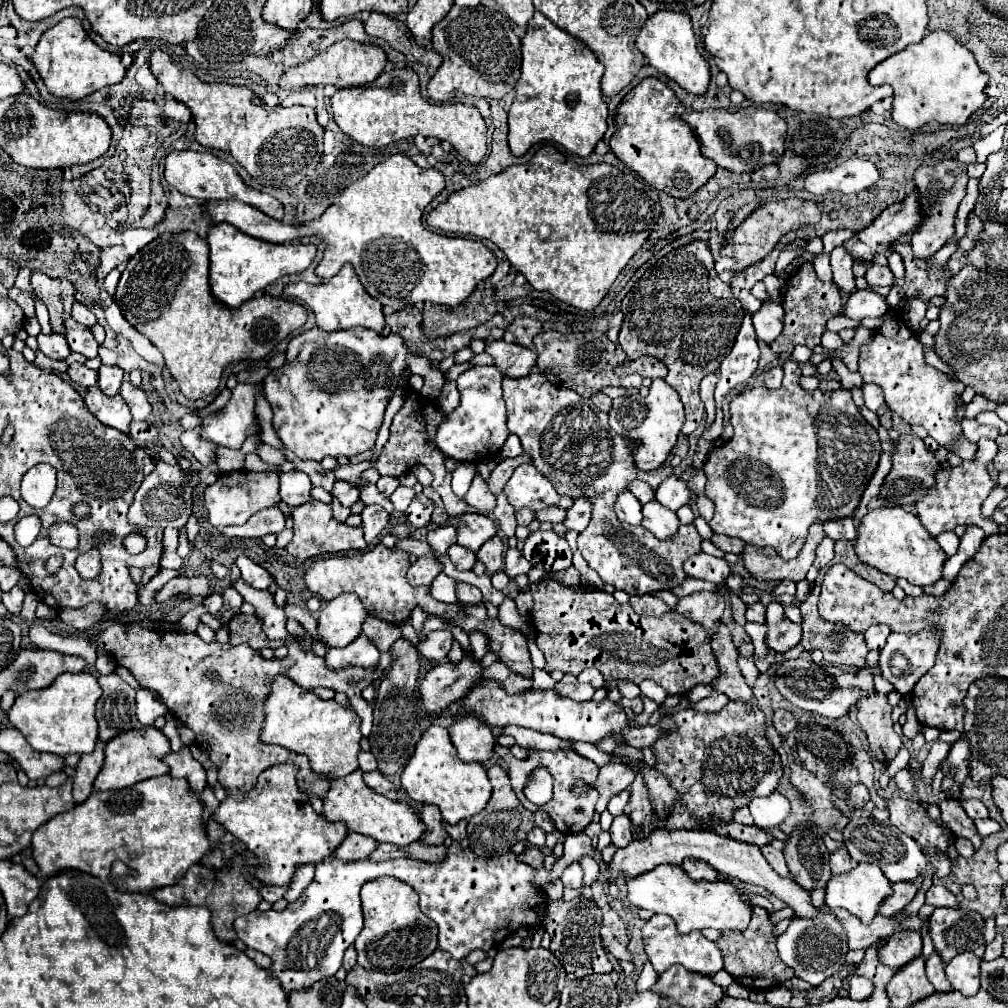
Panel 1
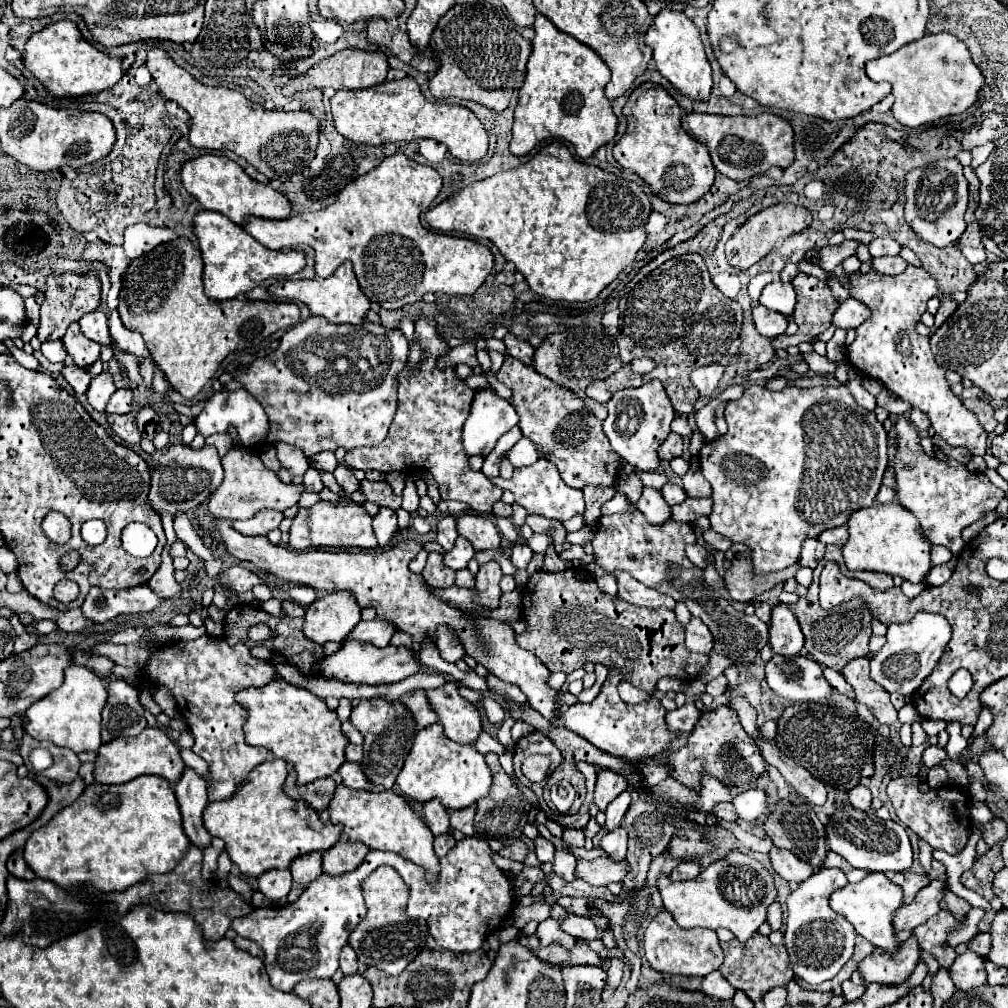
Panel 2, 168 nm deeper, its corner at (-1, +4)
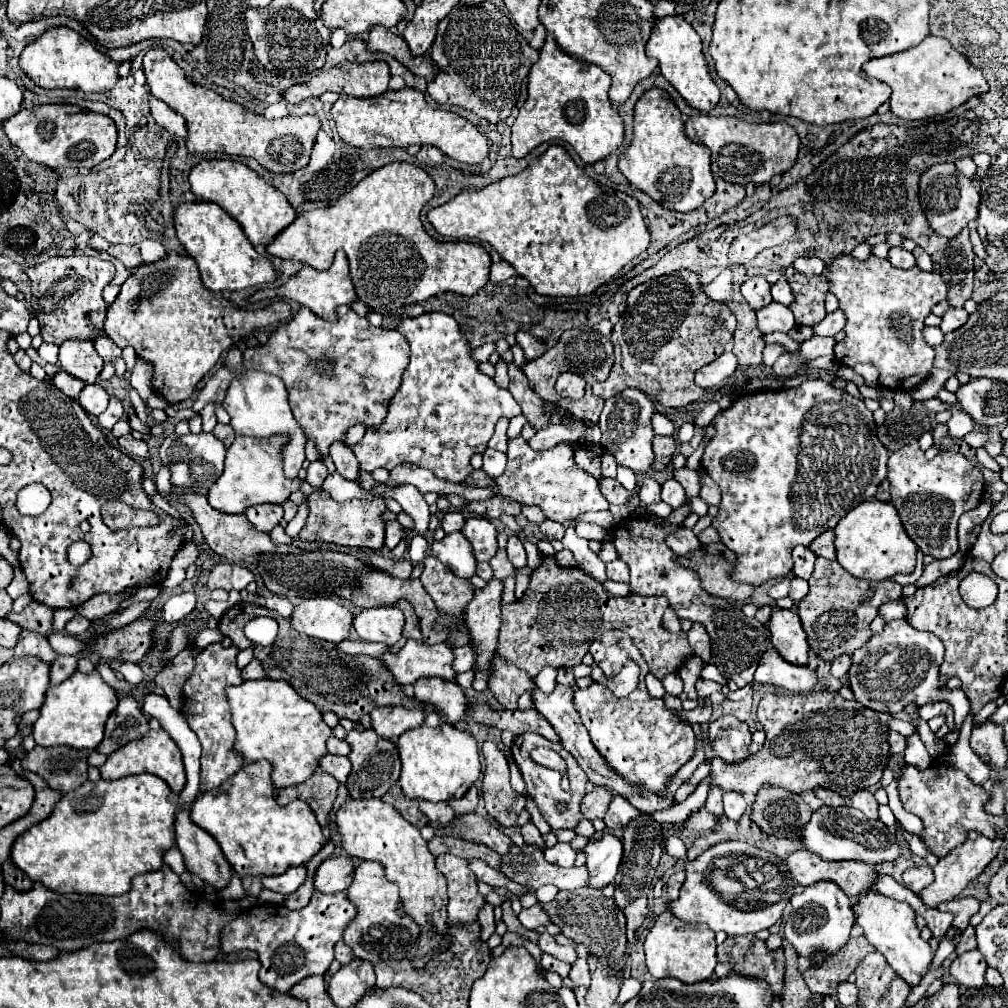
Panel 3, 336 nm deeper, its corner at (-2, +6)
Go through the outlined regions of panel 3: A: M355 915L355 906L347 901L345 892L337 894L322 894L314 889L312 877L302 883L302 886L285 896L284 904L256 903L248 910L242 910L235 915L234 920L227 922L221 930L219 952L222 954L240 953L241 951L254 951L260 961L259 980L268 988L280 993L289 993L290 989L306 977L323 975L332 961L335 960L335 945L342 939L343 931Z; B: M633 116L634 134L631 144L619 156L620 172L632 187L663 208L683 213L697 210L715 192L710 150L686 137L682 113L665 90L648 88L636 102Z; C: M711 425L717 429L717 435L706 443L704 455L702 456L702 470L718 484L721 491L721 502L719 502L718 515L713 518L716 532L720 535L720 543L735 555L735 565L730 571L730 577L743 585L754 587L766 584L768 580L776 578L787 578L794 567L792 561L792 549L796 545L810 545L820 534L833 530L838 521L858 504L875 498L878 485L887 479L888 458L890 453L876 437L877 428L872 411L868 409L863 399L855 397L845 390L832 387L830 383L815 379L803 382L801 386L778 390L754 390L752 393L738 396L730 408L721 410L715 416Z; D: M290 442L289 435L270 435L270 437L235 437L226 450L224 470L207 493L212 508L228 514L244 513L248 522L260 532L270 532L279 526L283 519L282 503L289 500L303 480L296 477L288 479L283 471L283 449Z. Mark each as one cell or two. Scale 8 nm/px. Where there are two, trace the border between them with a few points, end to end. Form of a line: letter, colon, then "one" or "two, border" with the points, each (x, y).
A: two, border (315, 891), (310, 896), (308, 903), (303, 907), (290, 909), (283, 905)
B: one
C: one
D: two, border (281, 505), (268, 502), (258, 503), (250, 505), (244, 512)

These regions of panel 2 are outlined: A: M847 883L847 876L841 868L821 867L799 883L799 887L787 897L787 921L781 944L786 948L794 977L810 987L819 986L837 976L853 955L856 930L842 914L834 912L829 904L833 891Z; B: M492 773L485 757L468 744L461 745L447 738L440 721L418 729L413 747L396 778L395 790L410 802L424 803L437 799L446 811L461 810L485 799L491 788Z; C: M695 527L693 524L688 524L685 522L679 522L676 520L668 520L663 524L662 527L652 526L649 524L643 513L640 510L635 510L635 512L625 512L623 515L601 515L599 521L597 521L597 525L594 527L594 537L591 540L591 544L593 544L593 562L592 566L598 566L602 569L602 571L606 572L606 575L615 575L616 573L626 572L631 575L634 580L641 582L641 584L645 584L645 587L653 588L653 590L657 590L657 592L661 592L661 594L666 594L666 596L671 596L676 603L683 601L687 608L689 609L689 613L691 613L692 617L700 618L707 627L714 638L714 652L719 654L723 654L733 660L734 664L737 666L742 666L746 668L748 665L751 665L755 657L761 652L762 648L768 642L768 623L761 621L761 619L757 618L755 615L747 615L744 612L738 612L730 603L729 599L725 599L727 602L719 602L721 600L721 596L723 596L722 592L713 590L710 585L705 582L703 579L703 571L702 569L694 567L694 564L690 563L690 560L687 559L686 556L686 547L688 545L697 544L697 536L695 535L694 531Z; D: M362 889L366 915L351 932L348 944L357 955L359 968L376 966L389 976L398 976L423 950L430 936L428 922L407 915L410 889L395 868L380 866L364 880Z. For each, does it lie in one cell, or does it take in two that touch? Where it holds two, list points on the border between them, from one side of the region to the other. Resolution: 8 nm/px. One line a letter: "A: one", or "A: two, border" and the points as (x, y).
A: one
B: one
C: one
D: one

